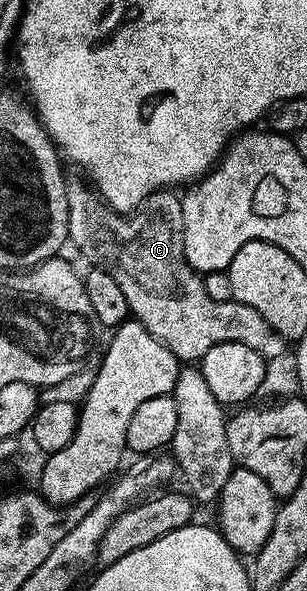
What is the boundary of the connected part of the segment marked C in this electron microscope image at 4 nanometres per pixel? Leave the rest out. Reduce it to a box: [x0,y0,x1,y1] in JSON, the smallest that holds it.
[67,180,287,362]

